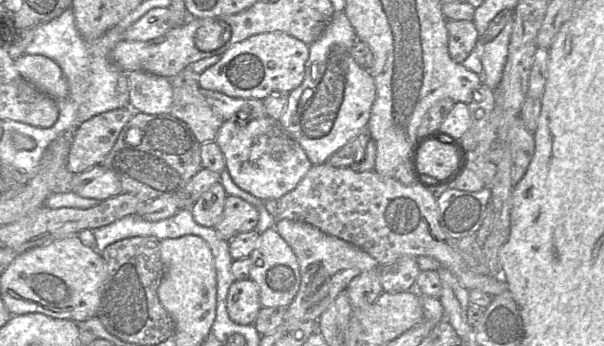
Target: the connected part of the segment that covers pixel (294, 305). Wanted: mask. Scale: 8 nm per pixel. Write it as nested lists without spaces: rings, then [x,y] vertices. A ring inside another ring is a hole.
[[[283,219],[276,222],[275,229],[296,255],[301,276],[299,290],[287,307],[284,321],[318,321],[335,298],[347,289],[353,278],[365,271],[380,268],[377,260],[363,249],[328,235],[311,224]]]

